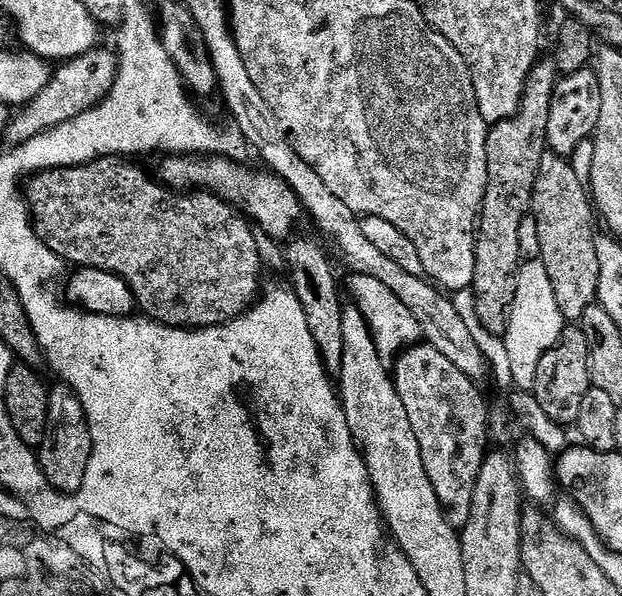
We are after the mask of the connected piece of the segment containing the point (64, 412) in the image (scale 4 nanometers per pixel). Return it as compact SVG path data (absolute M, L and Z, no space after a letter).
M62 383L50 386L48 392L47 437L38 446L39 466L45 479L58 493L75 495L87 481L87 468L91 465L91 436L85 419L85 411L75 398L75 392Z

